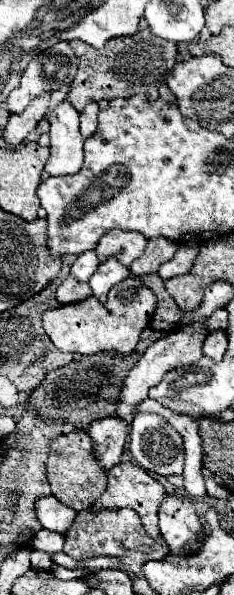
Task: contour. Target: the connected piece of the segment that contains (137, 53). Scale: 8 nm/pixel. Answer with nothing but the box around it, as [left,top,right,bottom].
[66,18,178,112]

